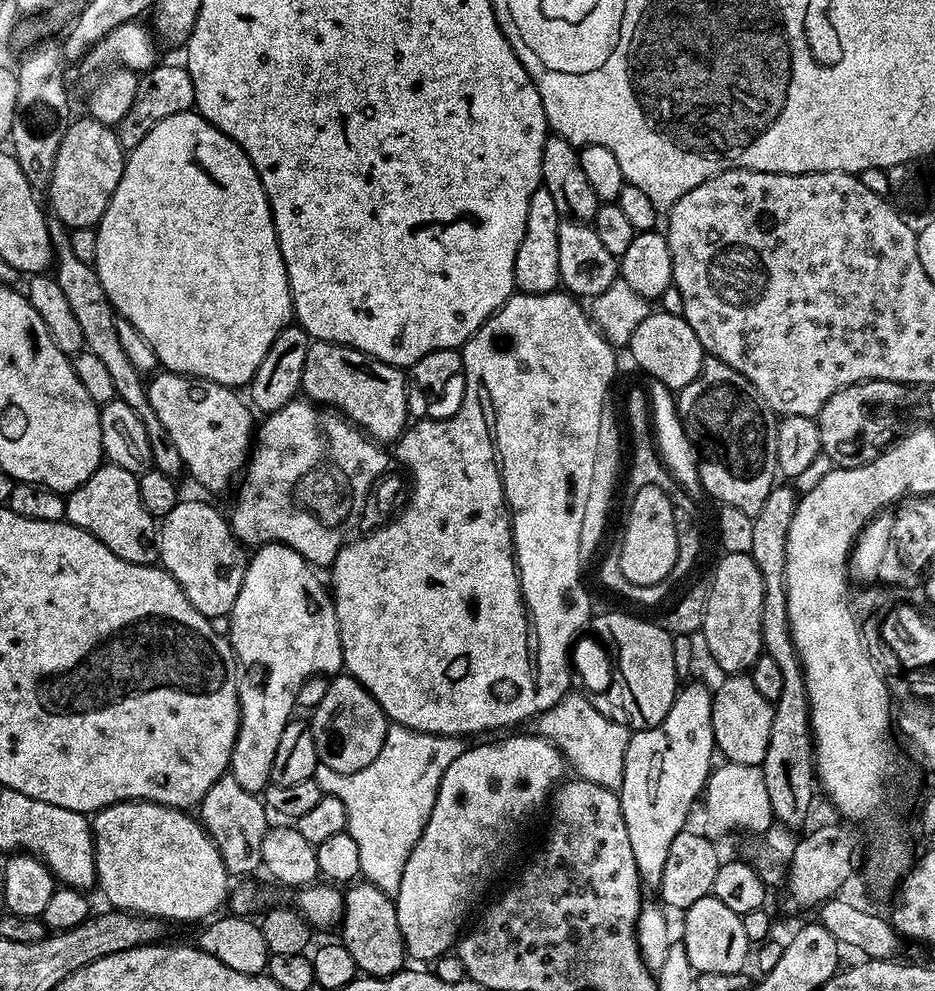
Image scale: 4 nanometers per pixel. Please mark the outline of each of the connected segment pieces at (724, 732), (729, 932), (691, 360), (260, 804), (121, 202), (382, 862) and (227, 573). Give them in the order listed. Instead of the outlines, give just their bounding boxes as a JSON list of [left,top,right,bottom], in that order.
[[712,674,773,765],[682,896,750,974],[626,310,706,390],[198,774,270,878],[94,110,294,389],[314,723,465,897],[158,499,249,616]]

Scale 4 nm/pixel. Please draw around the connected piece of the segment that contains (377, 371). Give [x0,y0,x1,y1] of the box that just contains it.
[300,340,410,442]

